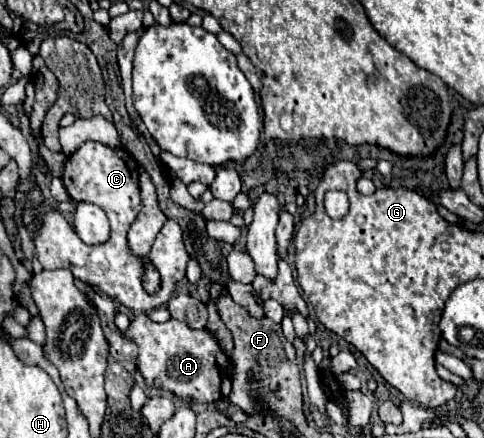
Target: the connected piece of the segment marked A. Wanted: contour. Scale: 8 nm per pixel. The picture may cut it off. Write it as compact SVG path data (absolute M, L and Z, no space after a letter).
M138 313L130 323L128 335L138 345L138 369L150 387L162 387L198 403L212 403L230 395L232 379L228 369L232 363L210 329L190 329L176 319L154 323L146 313Z

